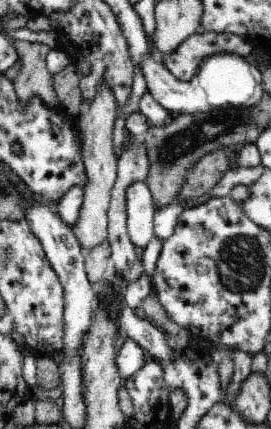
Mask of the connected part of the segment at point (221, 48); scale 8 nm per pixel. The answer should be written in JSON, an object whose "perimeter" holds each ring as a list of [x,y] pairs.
{"perimeter":[[[199,28],[192,36],[188,36],[172,54],[163,56],[162,63],[179,81],[188,82],[194,76],[196,68],[209,56],[236,53],[249,57],[254,49],[254,43],[246,40],[244,36],[236,36],[229,32],[226,34],[206,32]]]}

